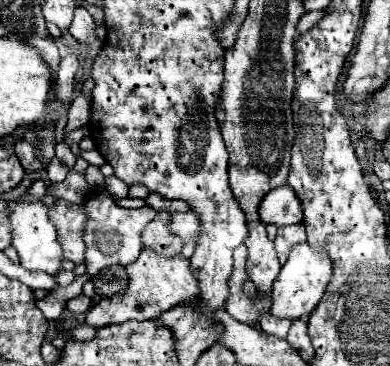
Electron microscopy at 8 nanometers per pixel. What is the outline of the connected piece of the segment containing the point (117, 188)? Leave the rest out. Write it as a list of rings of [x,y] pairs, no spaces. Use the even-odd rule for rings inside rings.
[[[107,177],[105,189],[107,189],[113,197],[119,197],[119,199],[127,197],[127,191],[129,191],[129,187],[127,187],[121,179],[117,179],[117,177]]]

